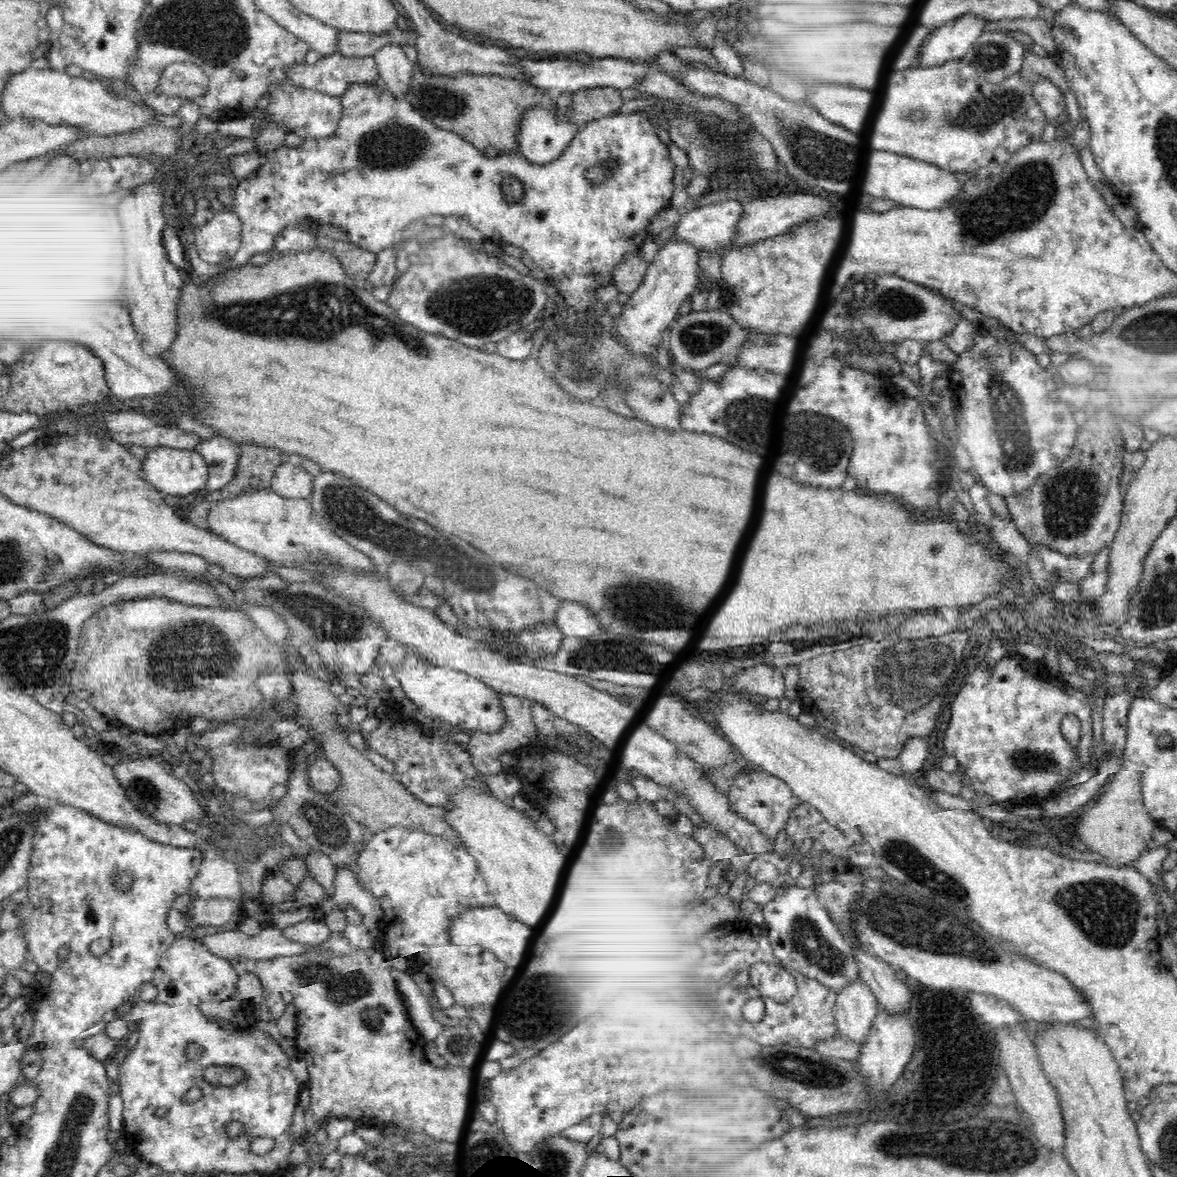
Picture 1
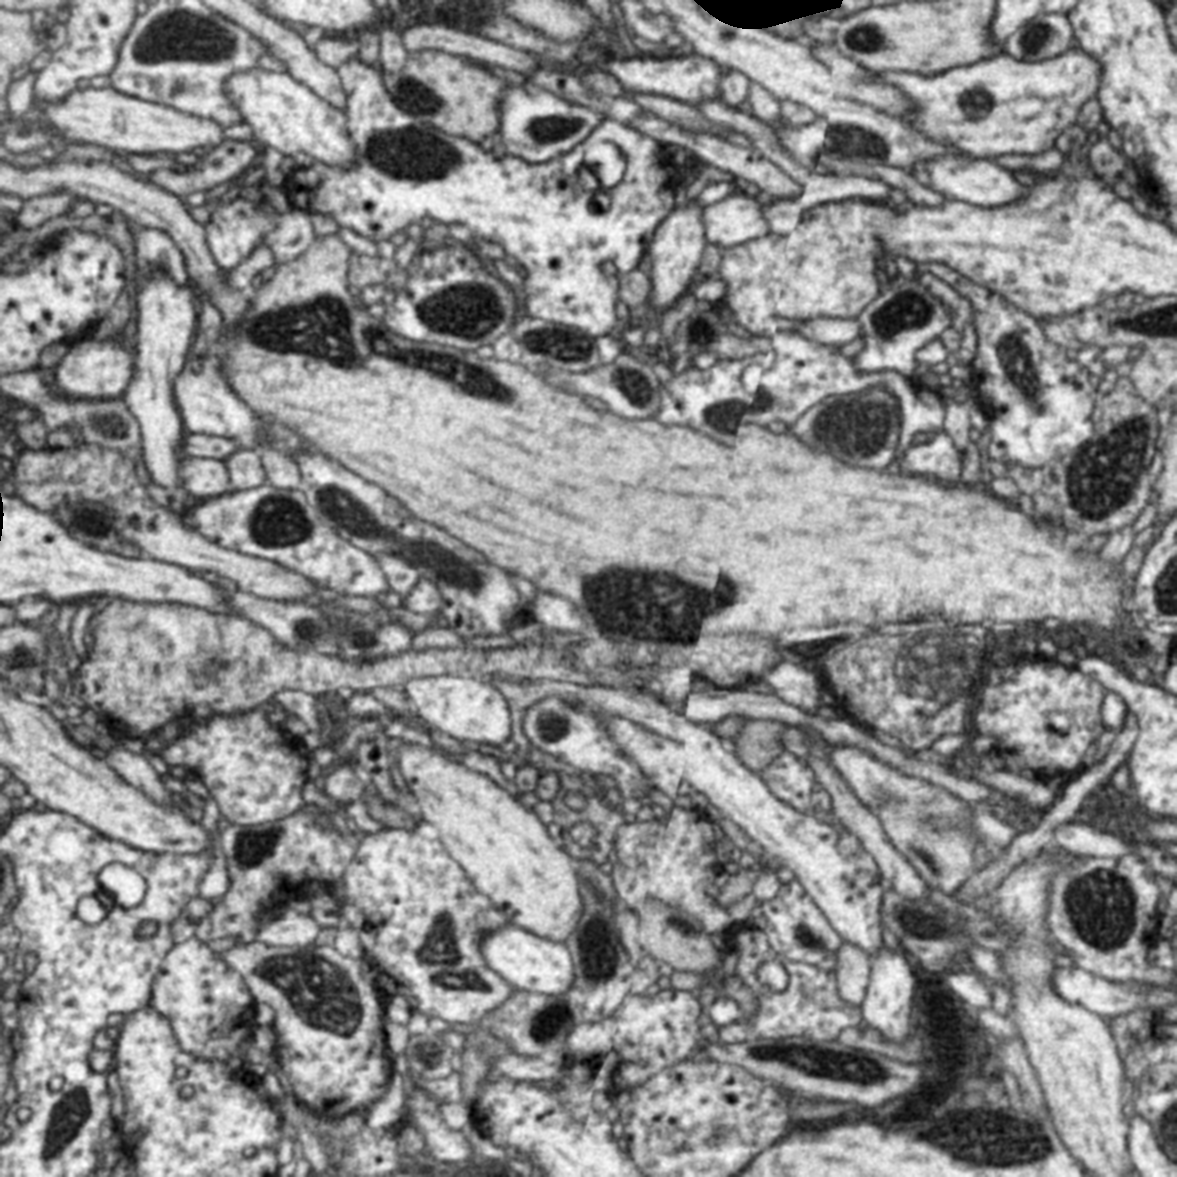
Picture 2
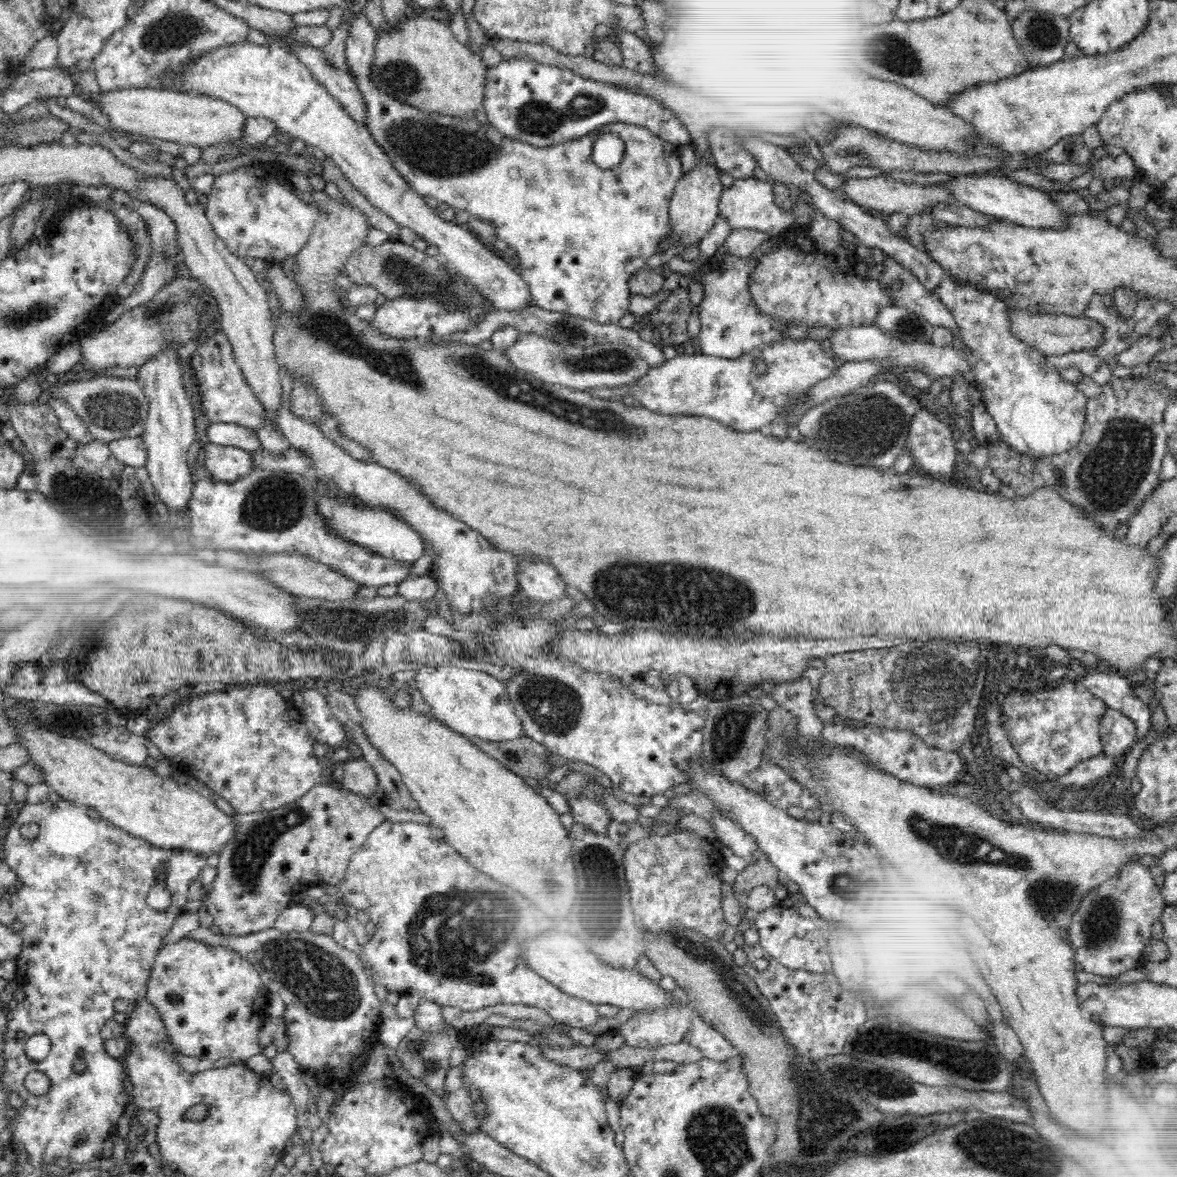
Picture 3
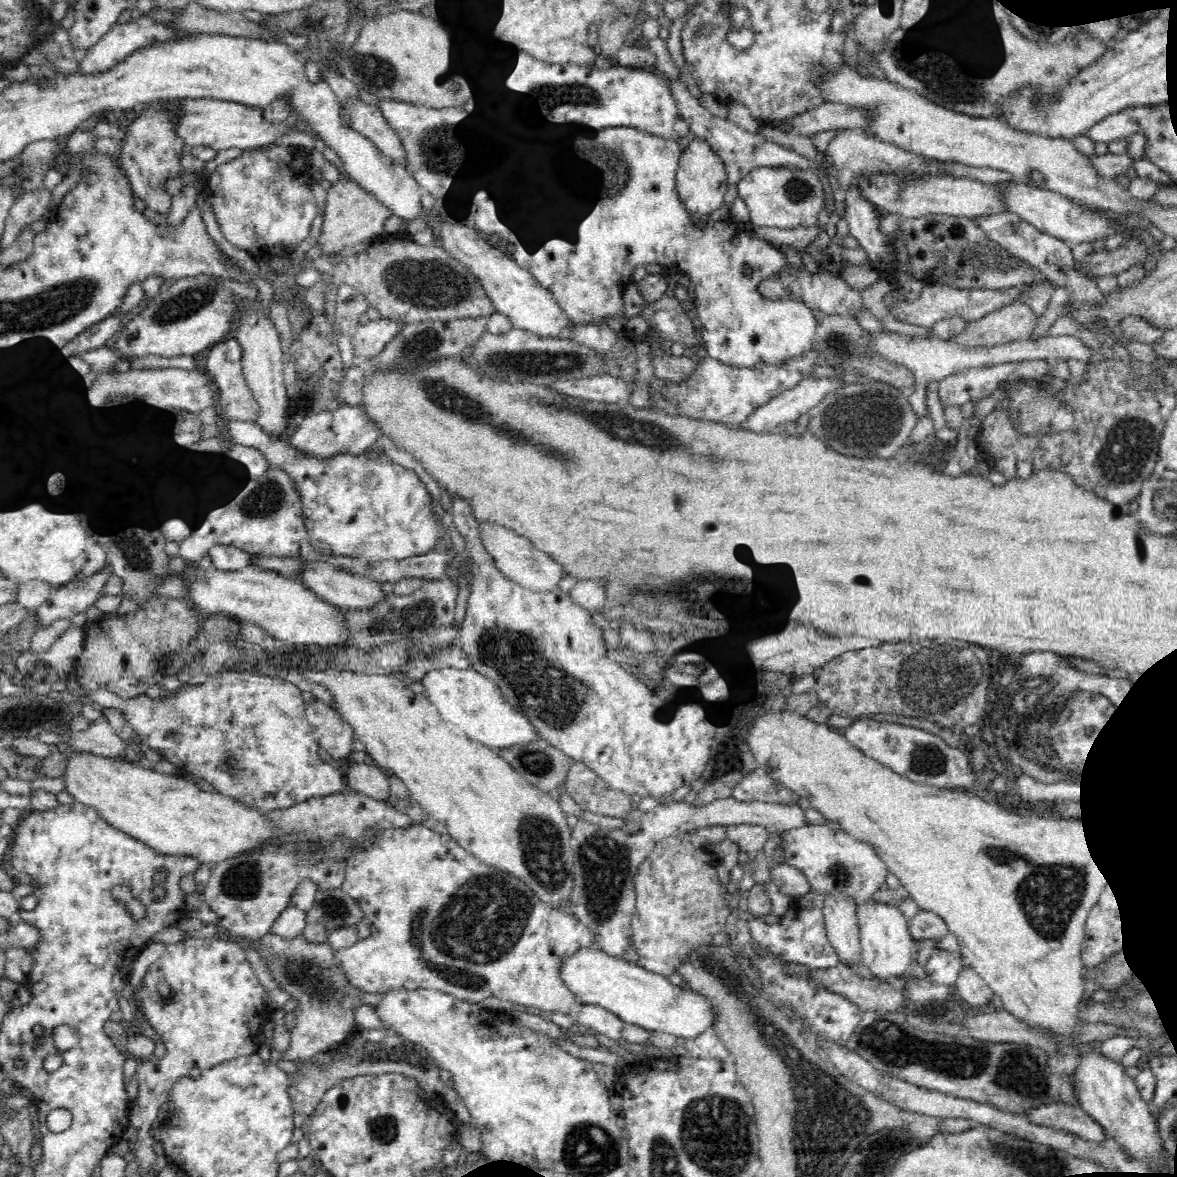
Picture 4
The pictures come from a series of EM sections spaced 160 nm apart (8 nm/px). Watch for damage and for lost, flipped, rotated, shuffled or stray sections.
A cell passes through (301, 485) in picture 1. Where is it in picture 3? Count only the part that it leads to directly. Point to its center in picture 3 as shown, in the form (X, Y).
(245, 317)

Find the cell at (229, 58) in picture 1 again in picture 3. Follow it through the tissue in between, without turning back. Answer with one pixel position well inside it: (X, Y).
(175, 26)

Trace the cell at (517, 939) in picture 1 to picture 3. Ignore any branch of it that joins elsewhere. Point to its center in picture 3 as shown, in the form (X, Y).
(562, 959)

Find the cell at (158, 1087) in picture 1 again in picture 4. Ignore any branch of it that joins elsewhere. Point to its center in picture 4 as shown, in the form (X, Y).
(228, 1127)

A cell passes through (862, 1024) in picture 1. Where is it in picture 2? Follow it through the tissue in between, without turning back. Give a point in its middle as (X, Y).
(854, 967)

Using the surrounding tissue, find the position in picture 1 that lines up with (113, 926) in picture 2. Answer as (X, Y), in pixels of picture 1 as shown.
(111, 919)

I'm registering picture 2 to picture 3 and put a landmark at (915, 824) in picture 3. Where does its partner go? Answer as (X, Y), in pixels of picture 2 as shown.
(918, 813)

